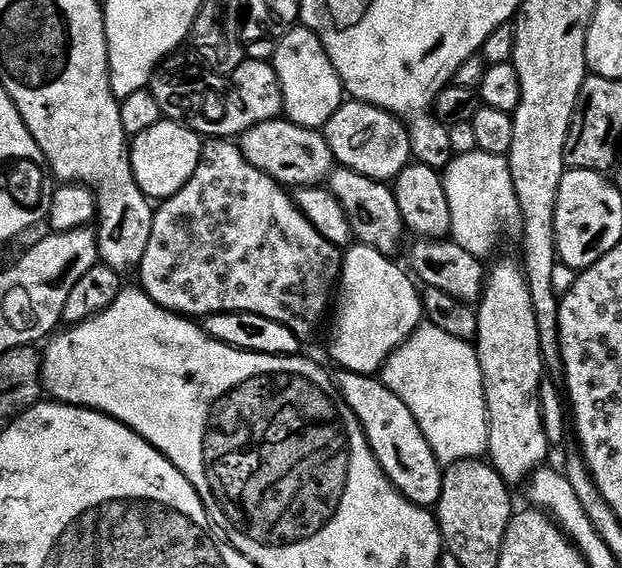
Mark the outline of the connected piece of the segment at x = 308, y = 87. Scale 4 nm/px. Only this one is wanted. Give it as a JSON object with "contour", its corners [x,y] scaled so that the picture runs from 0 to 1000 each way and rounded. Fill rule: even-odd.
{"contour":[[[469,48],[447,67],[439,113],[455,162],[460,211],[492,227],[518,229],[555,183],[555,158],[516,69],[492,48]]]}

